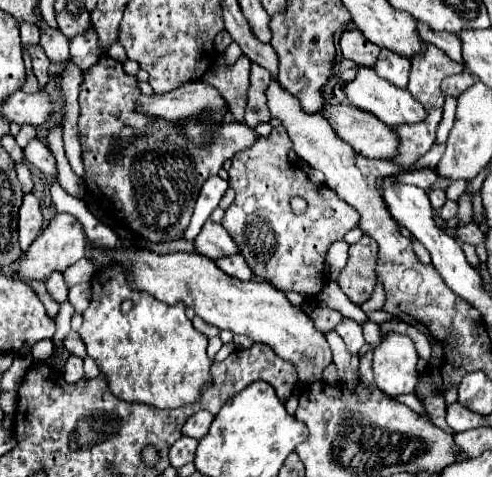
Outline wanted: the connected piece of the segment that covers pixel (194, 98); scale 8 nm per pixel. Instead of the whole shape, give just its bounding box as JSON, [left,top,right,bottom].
[137,81,225,119]

